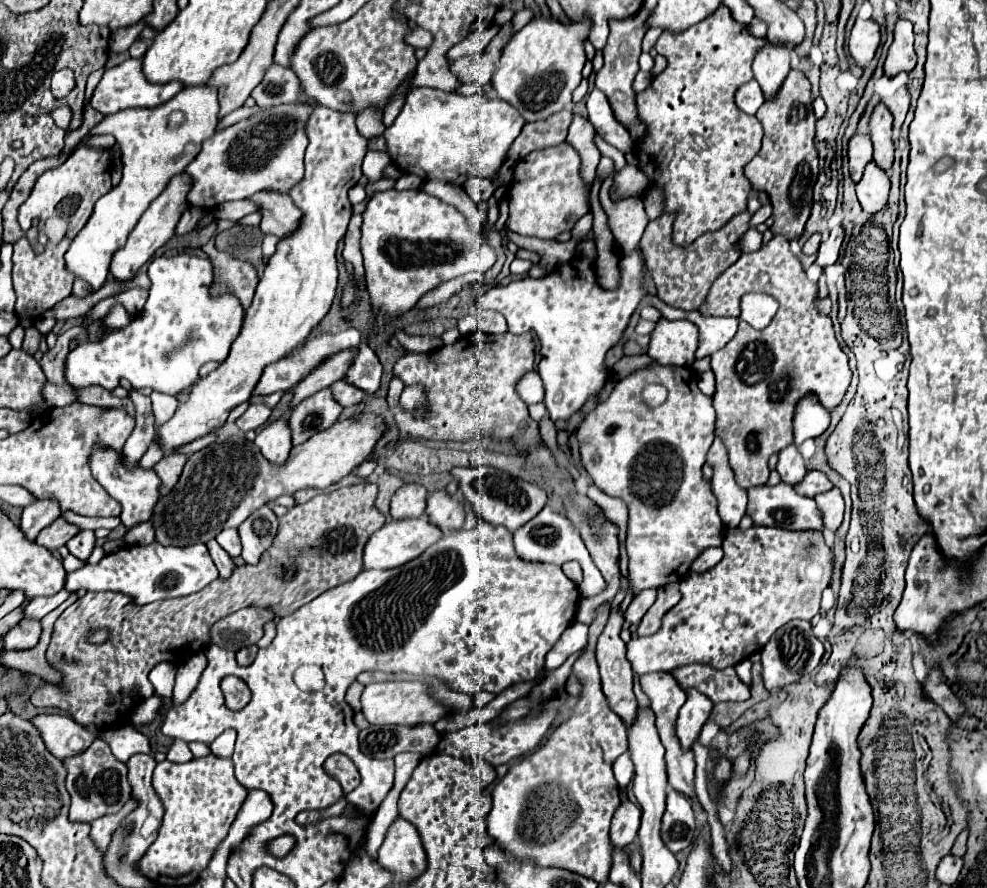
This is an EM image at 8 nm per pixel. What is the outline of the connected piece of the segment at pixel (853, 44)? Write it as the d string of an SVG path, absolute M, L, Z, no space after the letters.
M857 19L847 41L853 61L865 69L871 63L877 45L879 45L879 25L875 21Z

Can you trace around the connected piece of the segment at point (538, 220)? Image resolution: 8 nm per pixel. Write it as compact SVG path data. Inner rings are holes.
M561 143L557 147L533 151L515 165L515 177L509 187L509 229L519 235L555 239L563 231L571 231L573 225L589 211L587 185L579 175L581 159L577 151Z

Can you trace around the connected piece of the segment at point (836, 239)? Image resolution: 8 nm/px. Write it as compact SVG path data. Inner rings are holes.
M837 225L837 227L831 229L829 237L825 241L821 241L821 247L817 251L817 261L815 261L821 269L825 269L825 267L829 267L829 265L833 265L837 261L839 247L843 243L843 235L845 235L843 229Z

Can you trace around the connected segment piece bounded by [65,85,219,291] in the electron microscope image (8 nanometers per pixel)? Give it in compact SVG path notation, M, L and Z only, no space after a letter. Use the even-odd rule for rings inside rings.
M189 87L181 89L167 103L153 109L123 109L107 115L91 133L109 133L115 137L123 155L123 177L117 187L105 193L93 209L91 219L73 239L65 253L65 265L97 291L109 273L113 253L127 243L129 233L137 225L139 217L151 205L159 193L167 187L169 179L183 173L201 151L205 139L209 139L219 123L219 91L215 87Z

